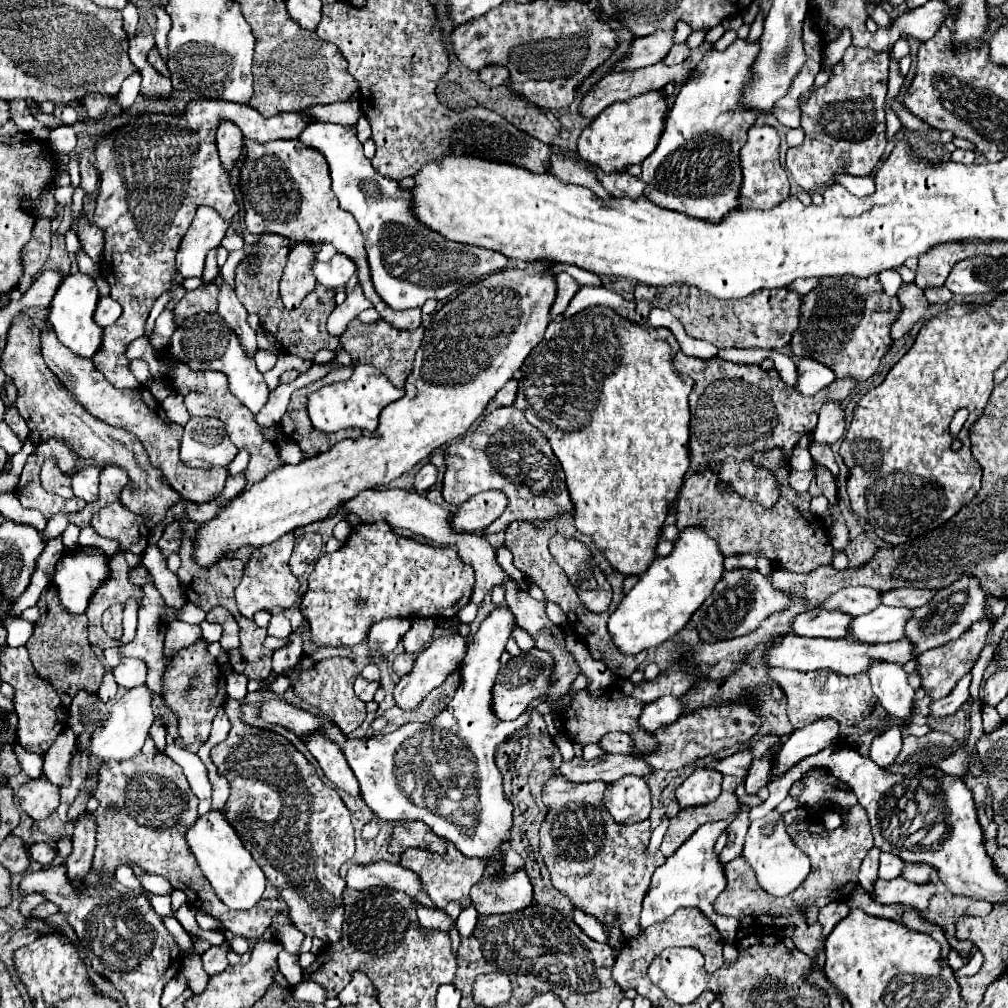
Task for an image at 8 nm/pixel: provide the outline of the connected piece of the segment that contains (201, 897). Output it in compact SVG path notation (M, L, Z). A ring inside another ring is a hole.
M152 738L146 740L144 748L134 754L134 758L104 762L100 766L94 798L100 800L100 806L92 812L96 820L96 852L92 868L96 870L104 886L112 886L114 870L118 866L136 864L146 874L168 878L174 890L182 890L188 896L190 906L222 920L228 932L246 940L260 938L266 928L270 928L274 916L289 916L288 906L283 900L262 898L252 910L230 910L216 898L210 882L206 882L206 878L198 870L194 856L190 854L190 850L186 850L184 840L186 826L194 822L198 814L198 798L190 790L182 768L166 754L160 754Z

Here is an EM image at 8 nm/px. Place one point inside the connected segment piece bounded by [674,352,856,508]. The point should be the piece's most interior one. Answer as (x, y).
(737, 410)

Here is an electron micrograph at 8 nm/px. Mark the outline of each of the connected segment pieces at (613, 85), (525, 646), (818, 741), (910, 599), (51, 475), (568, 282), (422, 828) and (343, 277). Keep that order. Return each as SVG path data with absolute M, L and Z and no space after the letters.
M686 62L678 64L678 66L662 66L662 64L654 64L654 66L648 66L648 68L642 68L642 70L632 70L632 72L622 72L622 74L612 74L612 76L604 76L592 90L588 90L582 98L582 104L578 106L578 112L582 118L588 118L588 120L594 120L606 106L610 106L612 102L624 102L628 98L634 98L642 92L648 92L648 90L662 90L670 80L674 80L676 84L684 84L686 80L690 80L694 76L694 68L688 68Z
M514 624L514 628L512 628L512 638L518 642L518 646L522 648L522 652L524 652L524 650L530 650L530 648L534 646L534 640L532 640L526 632L522 632L522 628L516 626L516 624Z
M820 718L804 728L794 730L790 734L790 738L784 742L782 750L778 752L776 770L772 770L772 772L774 774L788 772L802 758L812 756L812 754L832 746L834 740L838 738L838 734L840 734L838 722L832 718Z
M890 590L890 592L882 592L880 604L918 608L924 606L932 594L934 594L932 590Z
M46 458L44 464L42 464L42 472L40 472L40 480L42 480L42 486L52 492L52 494L58 494L62 498L68 498L72 496L74 498L74 492L72 492L72 474L66 474L58 468L56 460L54 458Z
M566 272L556 276L556 298L554 298L554 304L550 308L550 316L552 318L560 316L566 310L568 302L572 300L572 296L576 294L578 288L580 288L580 284L572 276L568 276Z
M412 820L394 828L390 836L390 850L392 854L402 854L402 850L406 848L420 848L426 846L428 842L430 850L434 852L442 852L446 848L446 844L440 838L436 838L436 834L432 834L432 830L424 822Z
M336 254L328 262L314 262L312 266L312 274L318 280L318 284L332 288L332 290L344 288L346 282L354 276L354 272L356 272L354 262L350 262L350 258L342 254Z

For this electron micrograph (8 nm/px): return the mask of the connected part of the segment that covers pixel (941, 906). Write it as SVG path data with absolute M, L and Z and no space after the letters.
M940 890L930 898L928 910L924 910L924 918L942 926L946 930L946 938L954 950L970 950L974 944L970 940L956 938L956 922L964 916L978 916L984 918L992 910L990 902L984 900L970 900L956 894L950 894L948 890Z

